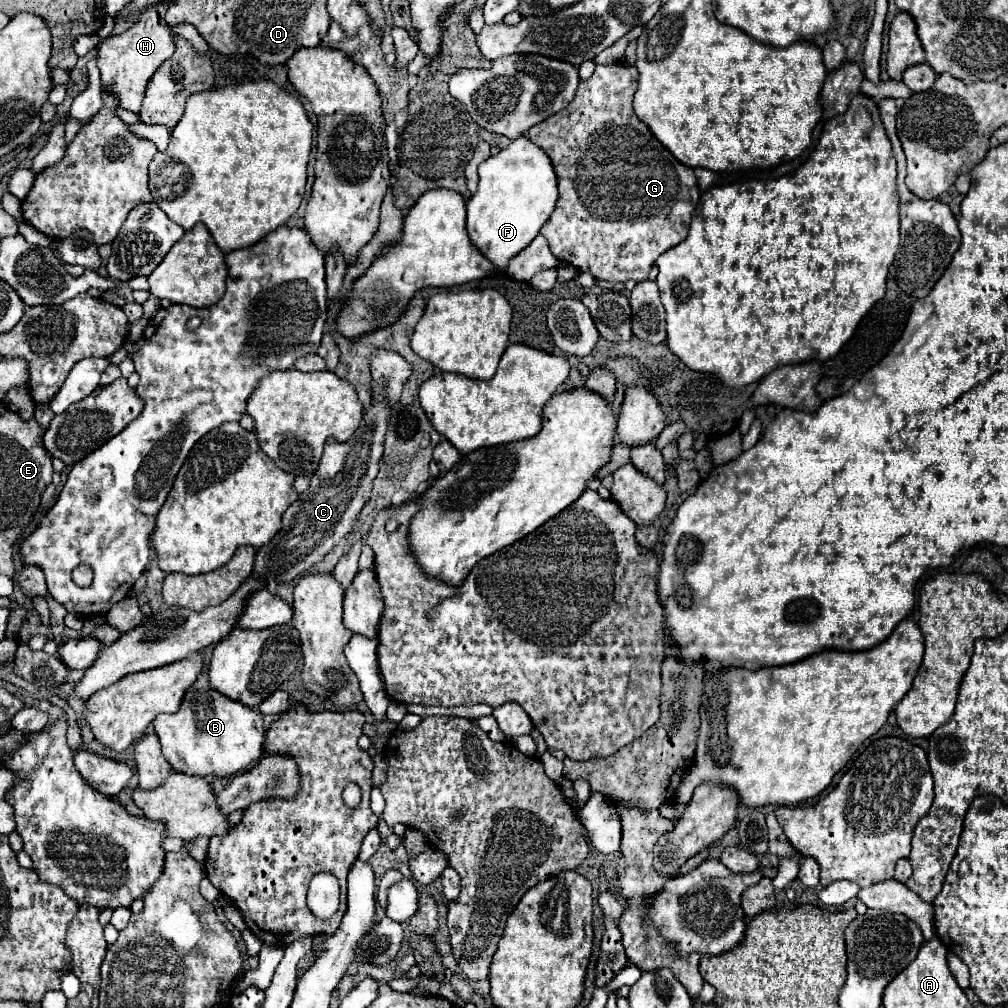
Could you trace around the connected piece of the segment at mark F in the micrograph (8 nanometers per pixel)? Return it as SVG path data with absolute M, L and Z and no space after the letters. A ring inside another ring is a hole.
M526 136L512 140L500 154L482 162L478 174L478 190L466 202L466 230L472 246L498 270L504 270L538 236L542 224L550 218L558 200L556 174L548 156Z

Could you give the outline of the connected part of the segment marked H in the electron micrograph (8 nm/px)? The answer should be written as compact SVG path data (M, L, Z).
M168 2L156 4L156 8L148 8L148 12L144 12L144 16L140 16L124 34L108 38L100 44L98 66L102 72L102 90L114 94L118 98L118 106L124 110L140 110L148 80L156 68L174 54L174 34L164 22L166 10Z

